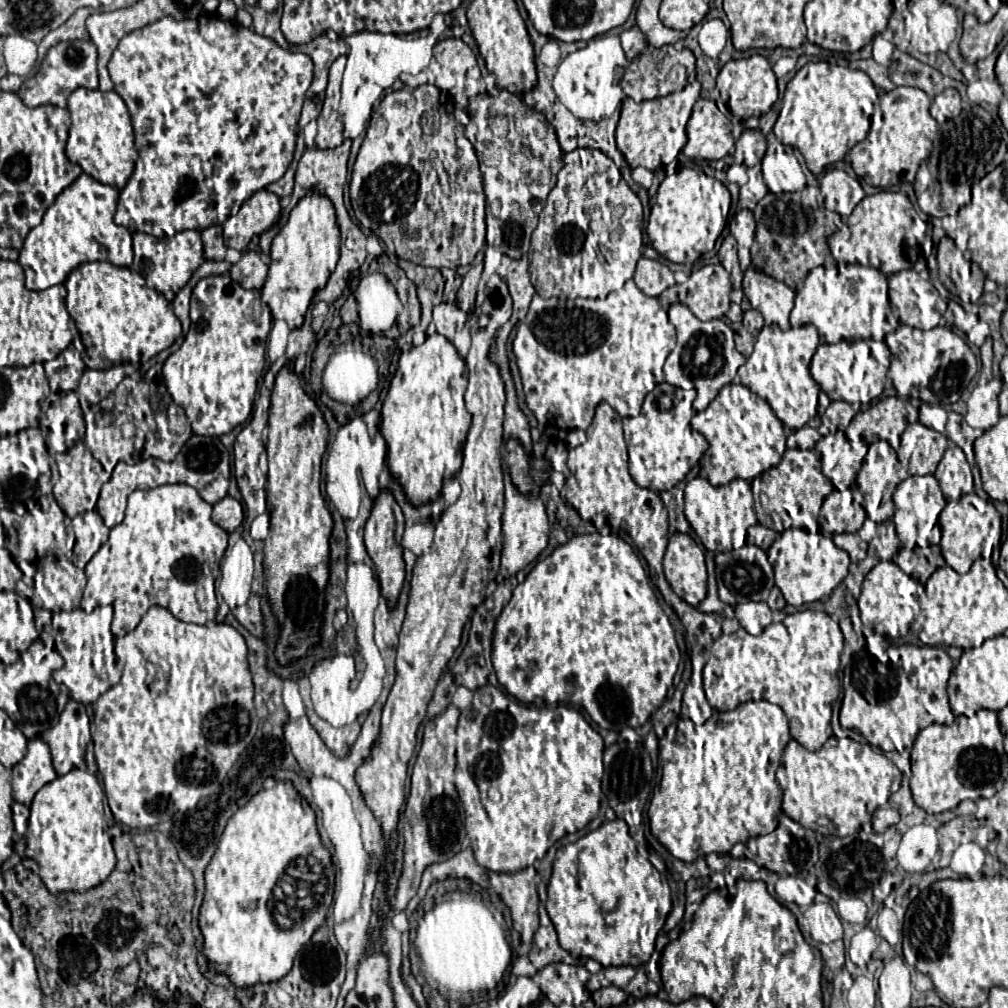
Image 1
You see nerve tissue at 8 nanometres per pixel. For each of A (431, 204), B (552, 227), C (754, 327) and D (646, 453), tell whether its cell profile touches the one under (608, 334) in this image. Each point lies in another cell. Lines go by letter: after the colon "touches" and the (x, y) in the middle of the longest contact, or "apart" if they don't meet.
A: apart
B: touches (582, 298)
C: apart
D: touches (643, 400)

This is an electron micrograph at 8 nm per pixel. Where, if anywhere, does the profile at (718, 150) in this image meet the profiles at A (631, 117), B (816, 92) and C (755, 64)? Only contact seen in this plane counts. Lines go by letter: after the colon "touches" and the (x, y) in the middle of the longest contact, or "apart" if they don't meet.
A: touches (687, 123)
B: apart
C: touches (728, 124)

